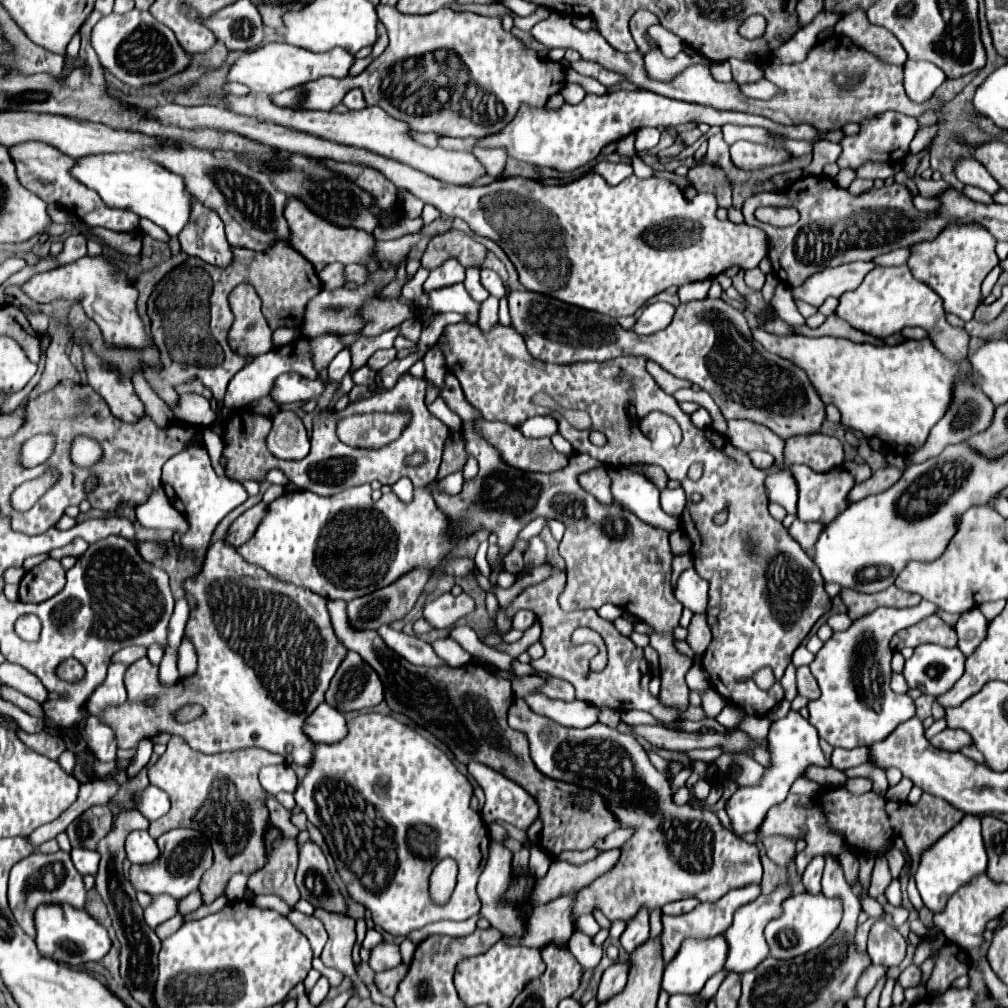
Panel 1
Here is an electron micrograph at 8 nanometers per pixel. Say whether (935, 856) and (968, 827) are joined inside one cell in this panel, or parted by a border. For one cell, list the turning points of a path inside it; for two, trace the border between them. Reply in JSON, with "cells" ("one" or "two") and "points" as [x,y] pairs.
{"cells":"one","points":[[951,850]]}

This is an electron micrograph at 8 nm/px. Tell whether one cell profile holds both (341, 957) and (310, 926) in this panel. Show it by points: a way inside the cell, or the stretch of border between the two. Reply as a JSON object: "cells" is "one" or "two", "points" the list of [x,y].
{"cells":"two","points":[[313,916],[324,924],[328,934],[328,940],[321,956]]}

